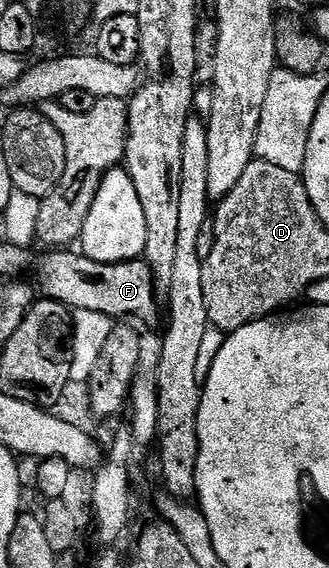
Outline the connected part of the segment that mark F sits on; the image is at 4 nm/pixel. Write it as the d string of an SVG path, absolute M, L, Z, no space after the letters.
M50 250L45 254L42 288L49 299L60 301L74 312L96 310L96 314L111 318L139 316L142 320L150 320L157 314L159 297L154 290L152 270L145 259L105 264L93 261L78 250Z

